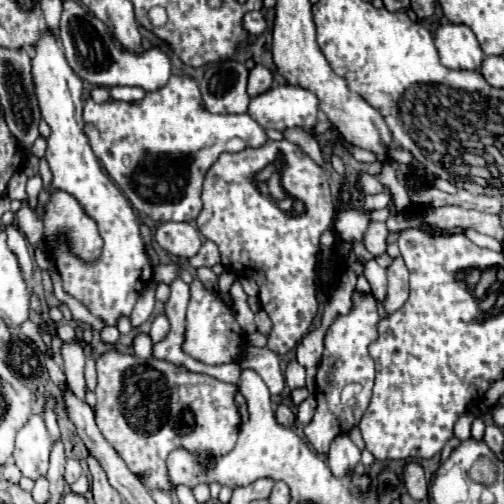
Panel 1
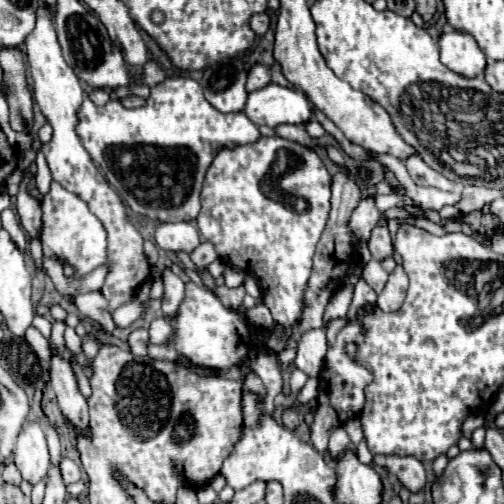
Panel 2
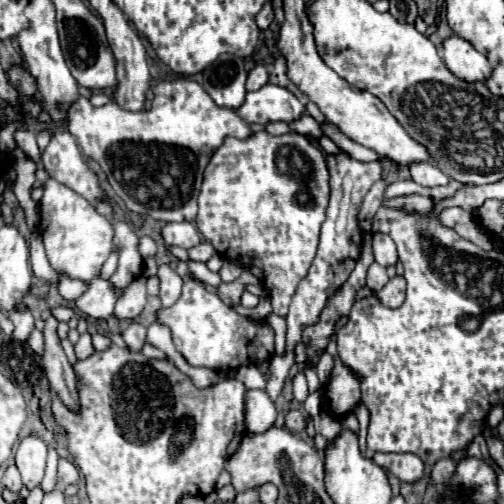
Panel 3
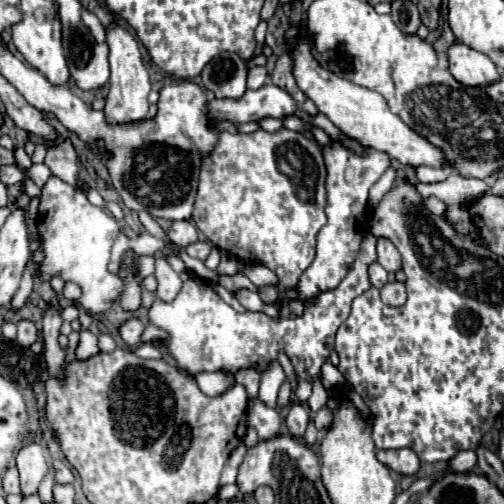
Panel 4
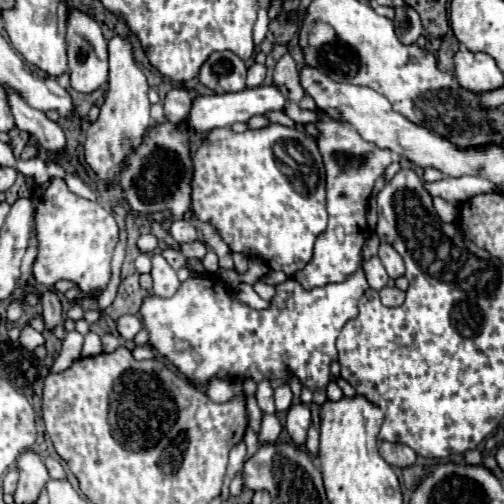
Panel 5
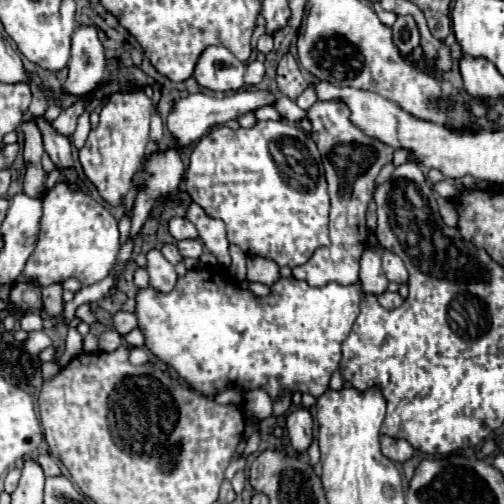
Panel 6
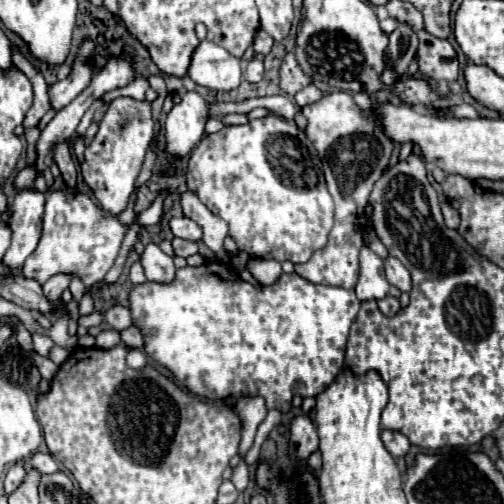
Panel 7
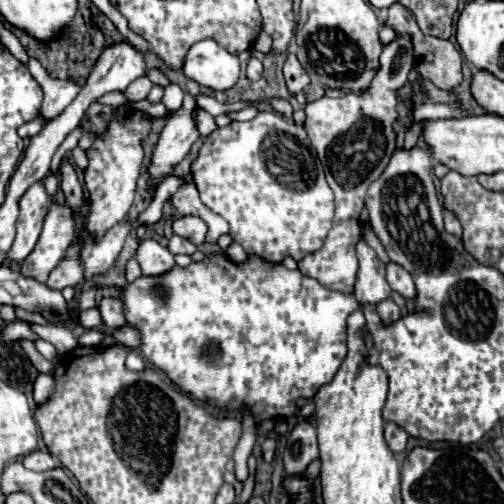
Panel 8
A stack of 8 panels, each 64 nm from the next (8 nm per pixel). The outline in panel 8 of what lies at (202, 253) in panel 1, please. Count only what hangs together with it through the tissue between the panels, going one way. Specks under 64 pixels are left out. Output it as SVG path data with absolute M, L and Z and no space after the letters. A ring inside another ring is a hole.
M174 234L170 238L170 242L168 242L168 250L172 254L194 254L198 248L192 242L188 242L188 240L184 240L184 238L180 238L180 236Z

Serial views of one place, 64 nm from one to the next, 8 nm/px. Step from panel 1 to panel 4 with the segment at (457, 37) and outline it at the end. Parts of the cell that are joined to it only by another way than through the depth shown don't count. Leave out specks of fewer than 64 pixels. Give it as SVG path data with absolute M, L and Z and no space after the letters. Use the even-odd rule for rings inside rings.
M456 42L448 50L450 72L464 86L486 88L500 80L500 70L496 64L482 52L476 52L462 42Z

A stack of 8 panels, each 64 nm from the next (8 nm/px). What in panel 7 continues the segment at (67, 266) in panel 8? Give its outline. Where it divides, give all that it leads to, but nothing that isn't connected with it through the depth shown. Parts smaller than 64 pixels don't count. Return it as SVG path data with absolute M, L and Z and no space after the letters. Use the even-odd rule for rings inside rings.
M56 274L52 276L42 288L44 288L44 294L50 298L50 300L56 300L62 296L62 292L70 286L70 282L74 280L74 274Z

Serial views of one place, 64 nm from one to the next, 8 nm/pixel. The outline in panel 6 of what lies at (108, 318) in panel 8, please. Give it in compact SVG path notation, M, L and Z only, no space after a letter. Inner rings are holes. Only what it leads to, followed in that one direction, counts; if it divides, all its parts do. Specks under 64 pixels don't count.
M116 312L114 314L114 328L124 336L124 334L128 334L130 330L134 330L136 326L138 326L138 320L136 320L136 316L132 314L132 312Z

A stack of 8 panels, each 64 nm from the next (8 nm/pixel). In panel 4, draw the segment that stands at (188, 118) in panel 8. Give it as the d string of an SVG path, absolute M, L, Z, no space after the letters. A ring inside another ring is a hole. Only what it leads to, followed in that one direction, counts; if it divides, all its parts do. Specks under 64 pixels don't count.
M264 84L258 90L246 90L242 98L212 98L206 102L210 120L216 122L258 122L264 116L284 118L294 114L296 102L288 92L274 84Z

